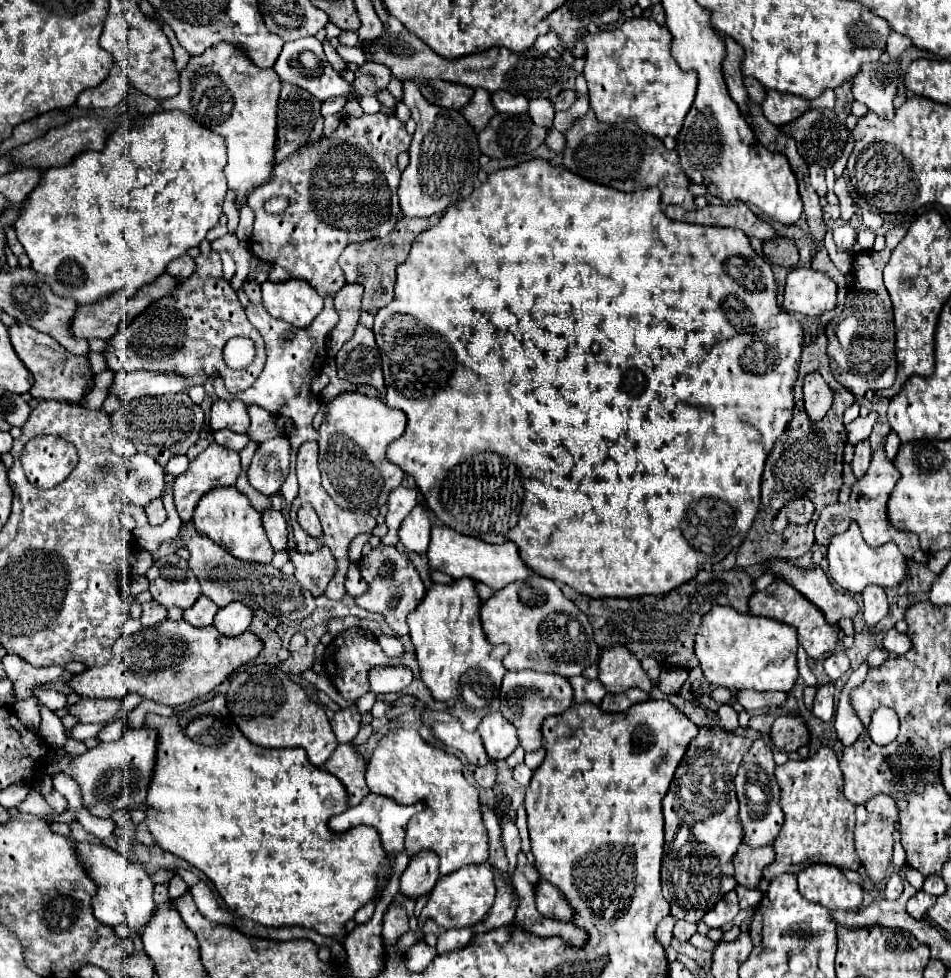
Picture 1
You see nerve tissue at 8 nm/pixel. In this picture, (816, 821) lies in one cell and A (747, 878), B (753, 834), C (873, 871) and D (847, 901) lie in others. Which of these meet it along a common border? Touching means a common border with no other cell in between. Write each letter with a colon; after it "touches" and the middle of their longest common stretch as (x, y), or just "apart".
A: touches (771, 862)
B: touches (778, 803)
C: touches (854, 838)
D: touches (818, 862)

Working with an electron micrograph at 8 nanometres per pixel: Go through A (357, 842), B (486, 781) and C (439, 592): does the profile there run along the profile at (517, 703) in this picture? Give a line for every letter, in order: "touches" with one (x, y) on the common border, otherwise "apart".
A: apart
B: apart
C: touches (499, 690)

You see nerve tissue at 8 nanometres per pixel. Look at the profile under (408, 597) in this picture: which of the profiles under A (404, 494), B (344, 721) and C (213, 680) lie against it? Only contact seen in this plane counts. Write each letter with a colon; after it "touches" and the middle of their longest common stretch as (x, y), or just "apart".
A: touches (387, 545)
B: apart
C: apart

